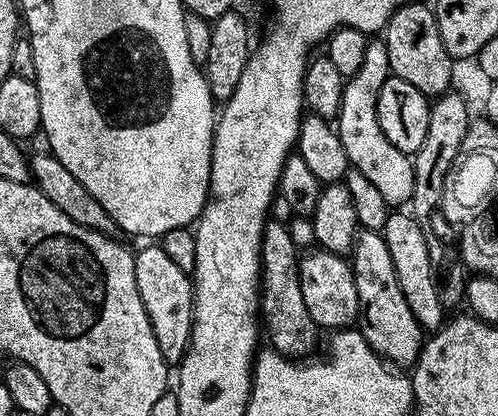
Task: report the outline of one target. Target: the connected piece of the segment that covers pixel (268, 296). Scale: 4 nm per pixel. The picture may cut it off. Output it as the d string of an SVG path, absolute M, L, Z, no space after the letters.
M269 220L264 226L264 238L260 244L260 312L262 329L268 332L271 348L275 349L283 357L304 359L316 349L316 344L322 336L321 330L310 319L310 310L306 308L306 302L302 299L302 283L300 282L300 263L298 250L291 239L289 226L283 221Z

